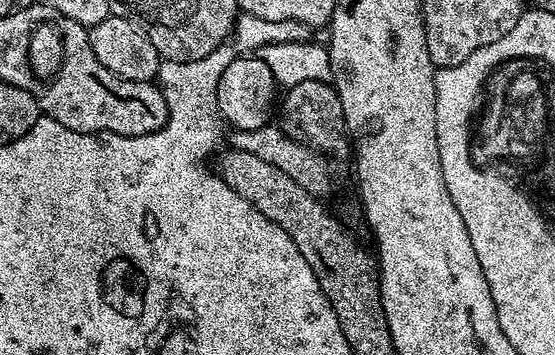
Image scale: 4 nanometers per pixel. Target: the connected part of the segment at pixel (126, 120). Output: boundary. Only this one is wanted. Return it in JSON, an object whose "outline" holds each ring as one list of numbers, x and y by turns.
{"outline":[[59,17,53,37,59,39,59,49,61,54,63,53,63,58,59,61,59,69,57,61,57,68,51,79,39,80,37,84,33,85,31,92,46,116,78,133,116,133,126,137,136,137,146,133,155,133,161,127,165,127,167,104,165,95,158,84,150,81,121,79,117,75,113,75,113,71,101,67,97,55,93,55,93,47,89,43,87,29,73,19]]}

